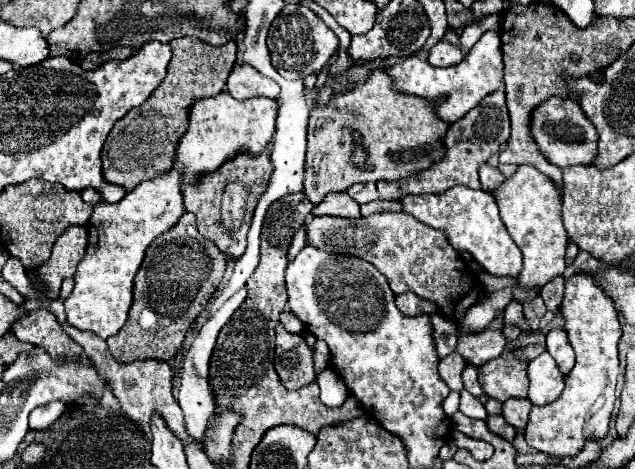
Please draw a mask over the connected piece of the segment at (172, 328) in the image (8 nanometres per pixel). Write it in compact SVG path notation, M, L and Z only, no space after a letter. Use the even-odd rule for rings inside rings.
M184 213L180 223L156 237L148 247L140 271L134 277L134 301L124 327L106 339L112 357L120 363L176 357L186 331L208 305L226 269L224 253L196 229L196 215Z

